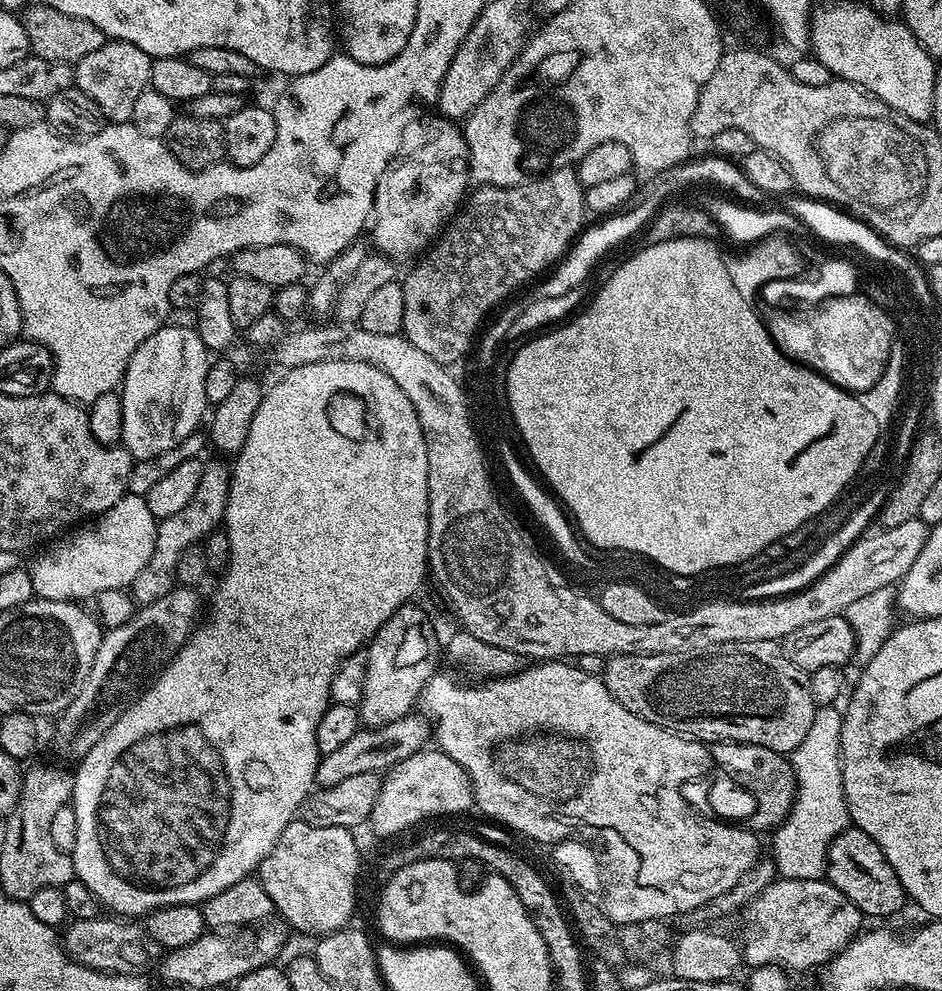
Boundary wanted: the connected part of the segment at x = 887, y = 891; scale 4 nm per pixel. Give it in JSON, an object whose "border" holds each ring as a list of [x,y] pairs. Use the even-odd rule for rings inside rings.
{"border":[[[849,826],[830,842],[824,875],[865,917],[892,916],[906,905],[904,887],[898,882],[898,874],[894,874],[894,866],[890,866],[886,854],[878,850],[878,842],[855,826]]]}

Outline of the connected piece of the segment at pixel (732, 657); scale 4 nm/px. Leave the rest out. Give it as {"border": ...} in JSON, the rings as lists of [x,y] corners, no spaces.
{"border":[[[775,640],[766,642],[718,642],[705,648],[670,654],[622,654],[604,662],[604,685],[630,714],[662,726],[668,732],[679,732],[709,745],[722,742],[746,742],[766,746],[775,752],[791,754],[809,733],[818,707],[810,690],[809,673],[802,671],[784,653]]]}

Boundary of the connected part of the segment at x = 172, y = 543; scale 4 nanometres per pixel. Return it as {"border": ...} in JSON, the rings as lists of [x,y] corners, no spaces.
{"border":[[[209,459],[205,463],[202,479],[198,481],[198,487],[190,497],[190,502],[186,502],[185,508],[157,523],[154,554],[150,554],[150,562],[142,566],[142,574],[138,574],[138,578],[134,578],[130,586],[132,599],[137,605],[158,602],[158,598],[162,598],[170,589],[177,587],[178,558],[182,558],[186,549],[197,547],[211,532],[217,531],[223,525],[226,502],[230,494],[230,468],[227,463],[223,464],[225,463],[223,459],[220,460]]]}

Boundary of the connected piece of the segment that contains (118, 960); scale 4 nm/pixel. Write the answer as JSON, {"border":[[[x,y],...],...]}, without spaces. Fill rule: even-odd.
{"border":[[[99,914],[89,920],[73,919],[63,929],[62,943],[69,958],[77,964],[109,974],[132,974],[144,970],[140,968],[146,967],[151,962],[152,955],[158,952],[158,945],[148,936],[147,927],[140,925],[139,928],[136,925],[139,923],[125,922],[120,918],[104,918]]]}

